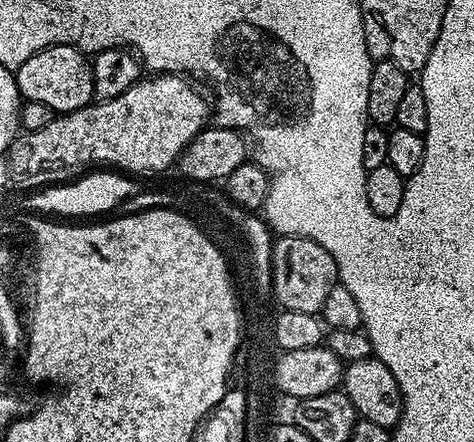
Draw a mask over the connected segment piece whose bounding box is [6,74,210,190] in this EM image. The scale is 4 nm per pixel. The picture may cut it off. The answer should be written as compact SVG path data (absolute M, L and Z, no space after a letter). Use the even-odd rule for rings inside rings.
M152 74L147 78L137 80L136 84L130 85L125 93L116 98L93 102L85 108L57 115L56 119L50 122L50 126L17 136L6 153L11 183L21 184L25 190L39 190L45 186L71 181L97 166L123 170L128 174L164 172L171 164L173 167L188 143L209 123L210 100L192 85L195 83L191 79L183 75Z

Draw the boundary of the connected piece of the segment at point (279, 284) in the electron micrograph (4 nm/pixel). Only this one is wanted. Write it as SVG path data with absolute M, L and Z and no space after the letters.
M282 236L272 245L272 293L284 310L302 310L302 314L317 314L326 302L326 294L330 294L332 287L338 283L336 263L318 242L310 242L305 236Z

